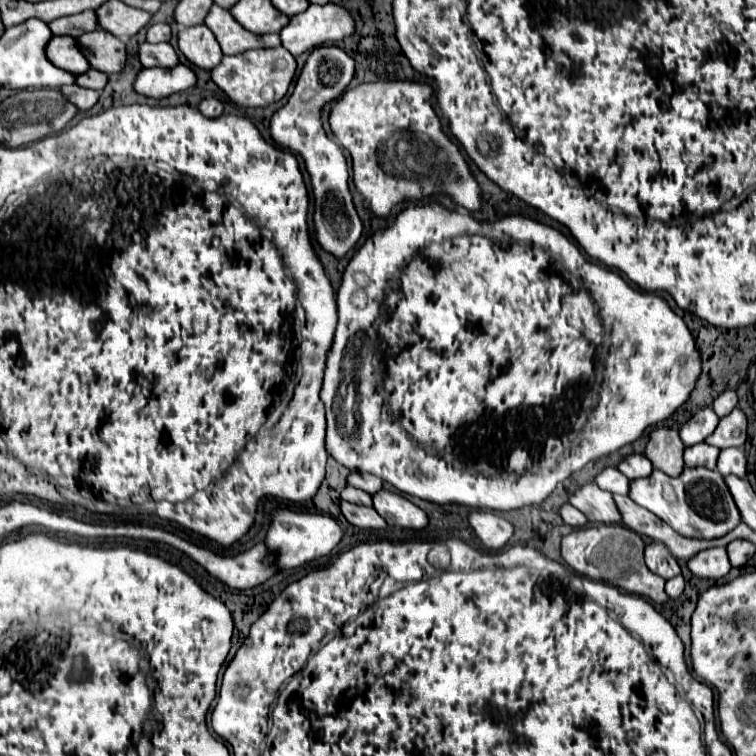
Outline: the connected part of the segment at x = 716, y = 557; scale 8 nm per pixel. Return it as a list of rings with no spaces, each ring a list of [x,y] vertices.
[[[714,547],[700,551],[694,559],[688,559],[686,567],[700,579],[722,579],[730,571],[730,561],[724,547]]]

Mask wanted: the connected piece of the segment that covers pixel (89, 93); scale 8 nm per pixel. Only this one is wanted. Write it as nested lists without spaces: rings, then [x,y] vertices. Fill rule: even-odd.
[[[66,85],[66,87],[60,87],[60,91],[80,111],[92,109],[96,105],[96,101],[98,101],[98,91],[94,91],[94,89],[84,89],[84,87],[78,87],[78,85]]]

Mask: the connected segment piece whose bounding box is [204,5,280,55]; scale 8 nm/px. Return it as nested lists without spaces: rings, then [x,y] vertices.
[[[212,5],[204,25],[214,33],[220,49],[224,55],[238,55],[256,47],[278,47],[280,37],[278,35],[254,35],[246,31],[242,25],[238,27],[238,21],[230,15],[228,9],[222,9],[218,5]]]

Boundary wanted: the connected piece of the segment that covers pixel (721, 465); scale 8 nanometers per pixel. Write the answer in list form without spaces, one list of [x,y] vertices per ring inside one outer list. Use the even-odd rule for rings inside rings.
[[[722,449],[718,455],[716,471],[722,475],[746,477],[746,455],[742,449]]]

